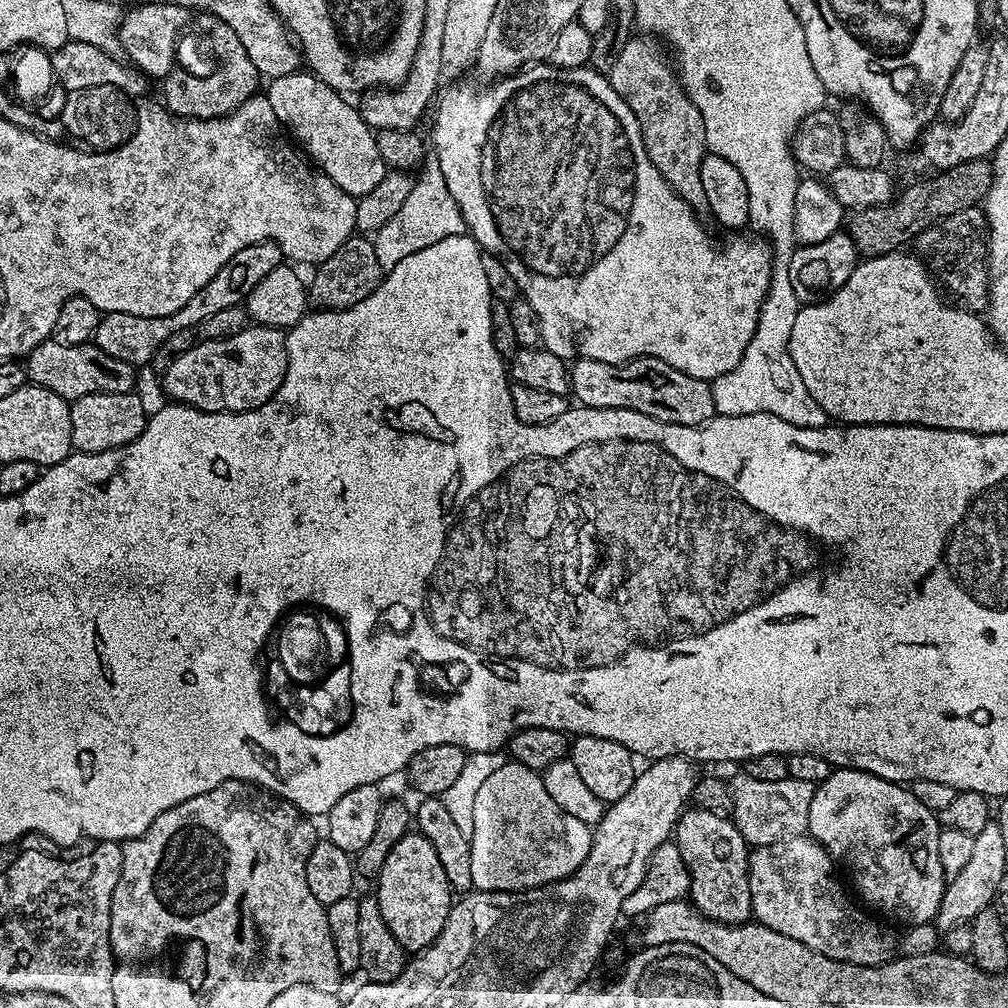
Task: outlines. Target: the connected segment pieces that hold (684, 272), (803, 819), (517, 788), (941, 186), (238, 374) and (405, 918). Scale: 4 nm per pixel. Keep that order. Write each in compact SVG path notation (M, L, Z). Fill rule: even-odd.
M537 62L521 71L513 72L511 76L505 76L497 79L489 88L484 88L481 92L475 92L468 84L463 82L453 83L451 86L445 87L440 100L440 109L436 112L436 121L432 124L432 144L436 147L434 158L439 162L442 174L446 178L446 184L450 186L450 194L454 194L454 202L458 202L458 206L462 210L462 218L464 219L464 227L480 245L481 249L490 250L491 255L498 257L506 266L506 270L510 270L510 274L514 277L514 282L520 287L520 296L530 302L530 306L534 306L534 310L538 314L538 322L542 322L542 344L543 347L552 351L554 355L560 356L565 362L579 360L580 358L594 358L598 362L606 362L607 364L625 364L628 360L637 360L640 356L653 356L662 362L666 362L670 366L674 366L674 370L682 370L682 374L690 374L690 378L698 378L699 380L714 381L722 378L722 374L726 374L730 370L734 370L734 366L742 358L742 354L746 350L746 346L750 342L750 338L754 338L754 330L758 322L758 314L760 313L760 304L766 298L768 287L770 286L770 278L772 277L772 245L767 239L756 238L760 240L751 240L750 237L744 236L748 234L732 234L728 241L725 242L724 248L720 244L712 241L712 236L706 229L700 225L697 209L689 206L680 195L672 189L670 182L666 182L666 178L662 178L662 174L658 170L658 166L654 166L654 162L650 162L650 154L646 154L646 146L642 138L642 130L638 126L638 118L634 118L634 110L630 110L630 106L626 106L624 99L618 94L618 90L614 90L614 86L608 80L607 75L603 72L596 71L591 66L582 68L555 68L550 62Z
M742 770L730 780L732 806L730 819L738 826L742 838L750 846L773 844L791 836L807 833L810 818L810 798L814 798L814 785L786 779L782 782L758 782Z
M509 759L474 798L474 834L470 837L470 878L477 892L523 892L564 880L586 862L593 829L566 814L546 791L539 772Z
M987 159L971 160L929 176L932 176L929 180L910 185L882 208L854 208L845 215L843 231L848 233L861 257L899 252L911 245L922 230L940 224L942 218L950 218L950 214L958 214L958 210L977 207L992 185L992 166Z
M247 326L240 333L222 340L201 339L200 344L185 350L168 364L164 372L164 392L169 401L189 404L203 412L249 412L262 406L282 386L282 378L288 369L286 336L281 329L263 326Z
M410 830L394 845L386 857L379 876L375 877L378 910L382 910L382 922L390 926L390 934L398 938L405 953L415 954L431 946L442 934L446 918L454 903L454 889L438 862L438 850L418 830Z

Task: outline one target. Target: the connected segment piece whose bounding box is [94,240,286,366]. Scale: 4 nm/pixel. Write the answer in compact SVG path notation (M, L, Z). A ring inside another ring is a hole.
M274 241L254 242L246 246L246 250L238 250L238 254L234 254L234 258L230 258L230 262L226 262L226 266L222 266L222 270L218 270L218 274L214 274L214 278L206 282L206 286L202 286L202 290L198 290L198 294L194 294L194 298L190 298L190 302L186 302L186 306L182 306L182 310L178 310L173 316L142 318L121 312L101 315L94 343L106 350L110 358L122 358L122 362L141 366L140 364L146 363L175 332L180 332L183 328L195 329L206 318L210 318L210 314L218 314L220 310L243 305L250 290L254 290L254 286L258 286L258 282L262 282L262 278L266 278L270 270L285 263L285 260L284 252Z

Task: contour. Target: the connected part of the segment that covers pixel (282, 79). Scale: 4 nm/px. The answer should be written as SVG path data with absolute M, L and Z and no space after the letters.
M306 70L275 76L269 84L266 95L275 116L279 118L283 127L288 126L294 132L306 148L305 153L309 159L324 175L331 178L342 190L357 198L365 196L382 182L388 173L388 167L378 150L376 134L362 118L359 109L353 103L351 105L346 101L349 99L334 91L332 87L326 86L317 76Z

